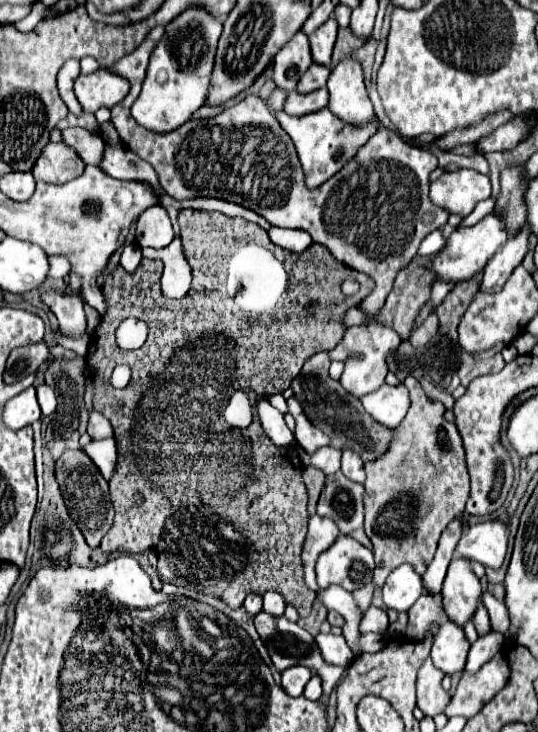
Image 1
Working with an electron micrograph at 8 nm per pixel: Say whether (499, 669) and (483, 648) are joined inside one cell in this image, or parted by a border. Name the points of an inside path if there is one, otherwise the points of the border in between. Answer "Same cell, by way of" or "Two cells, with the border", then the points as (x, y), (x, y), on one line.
Two cells, with the border (464, 671), (469, 674), (476, 674), (487, 662), (491, 661), (493, 656), (503, 652)

